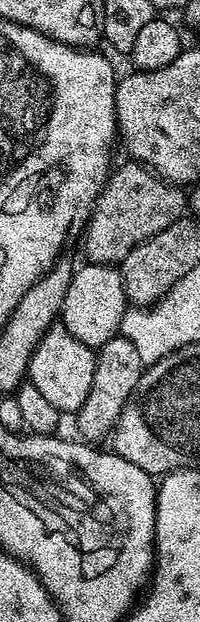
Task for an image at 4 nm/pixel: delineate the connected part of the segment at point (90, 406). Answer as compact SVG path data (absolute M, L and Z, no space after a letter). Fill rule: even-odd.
M120 334L96 349L96 354L95 378L91 378L91 390L87 394L87 402L83 402L81 409L75 413L78 432L76 435L85 442L108 441L112 437L113 429L117 427L121 417L121 411L128 406L131 394L143 371L134 343L127 342L127 338Z

